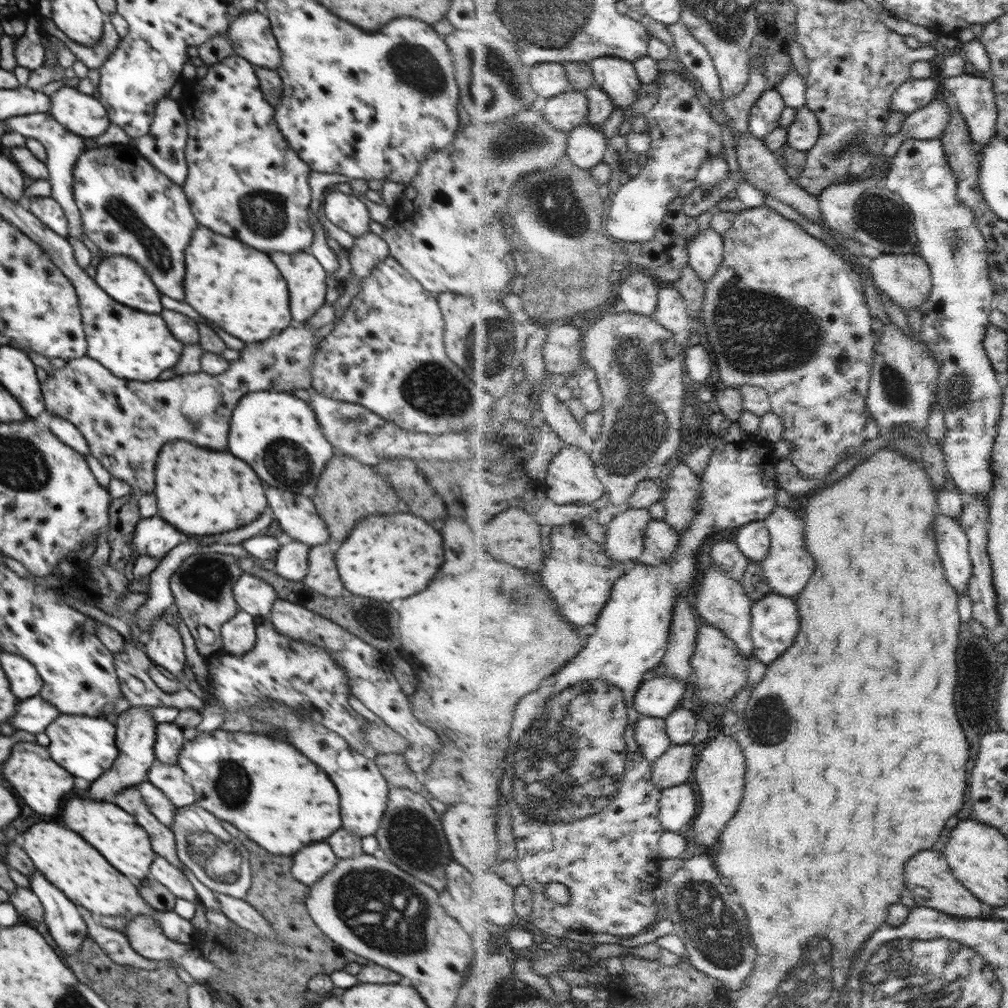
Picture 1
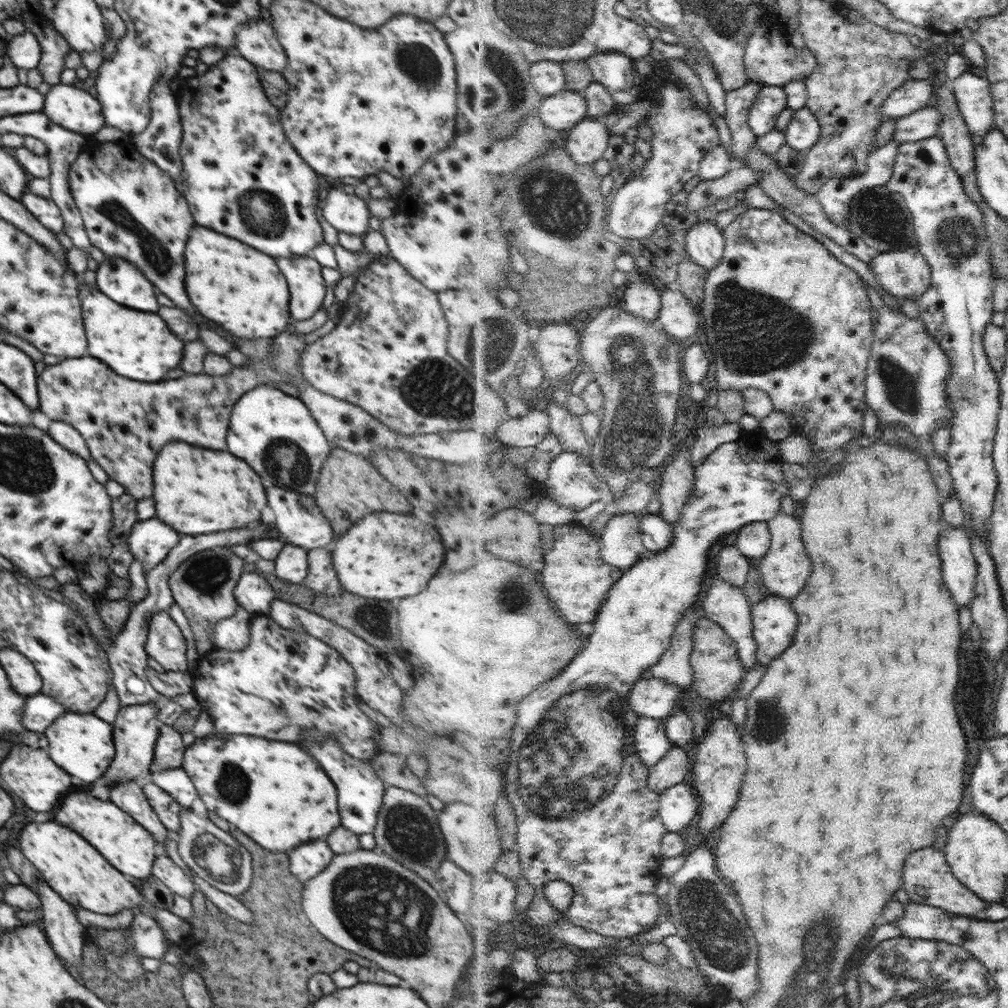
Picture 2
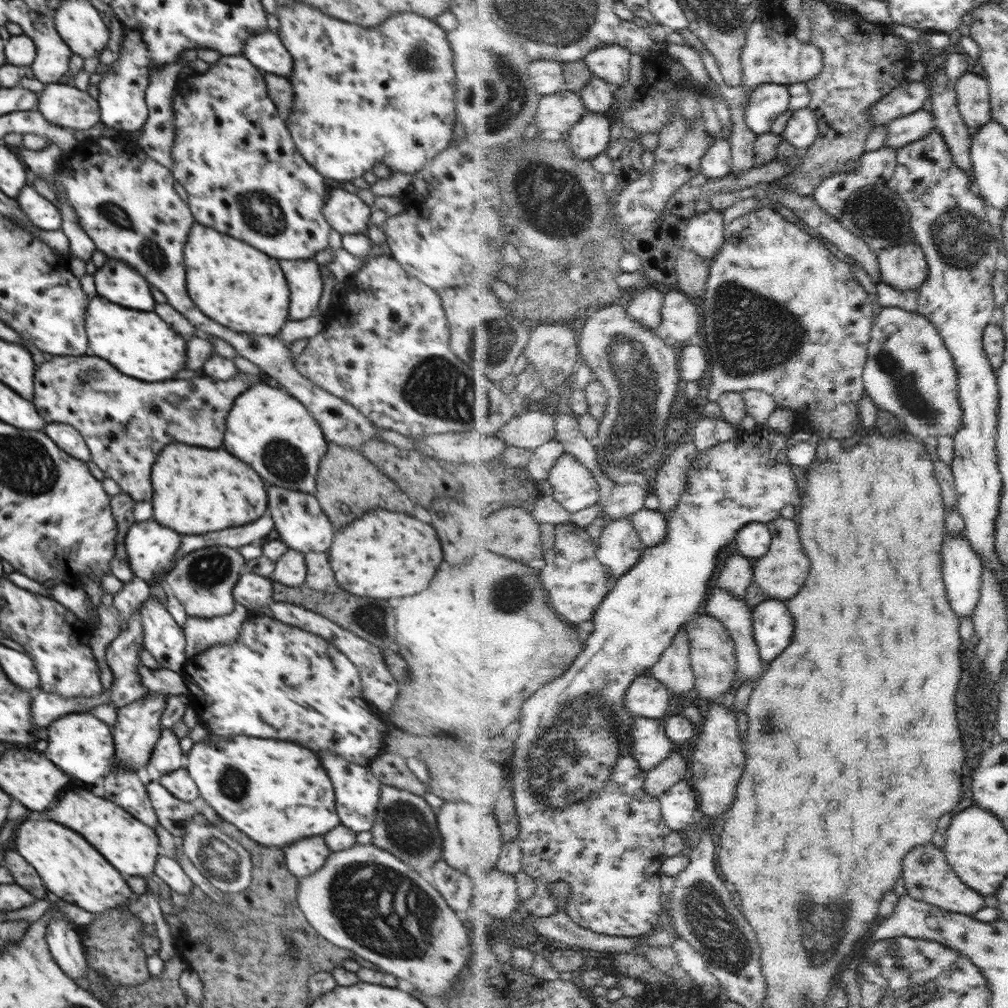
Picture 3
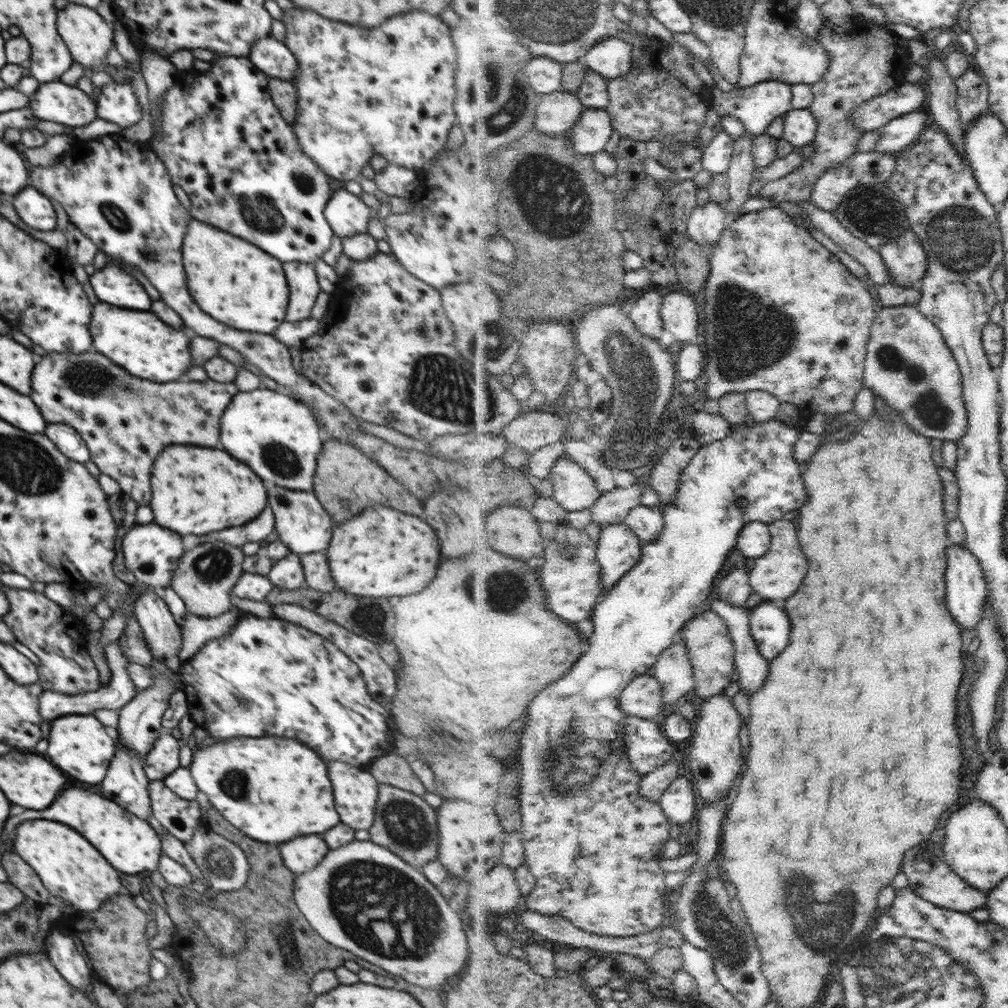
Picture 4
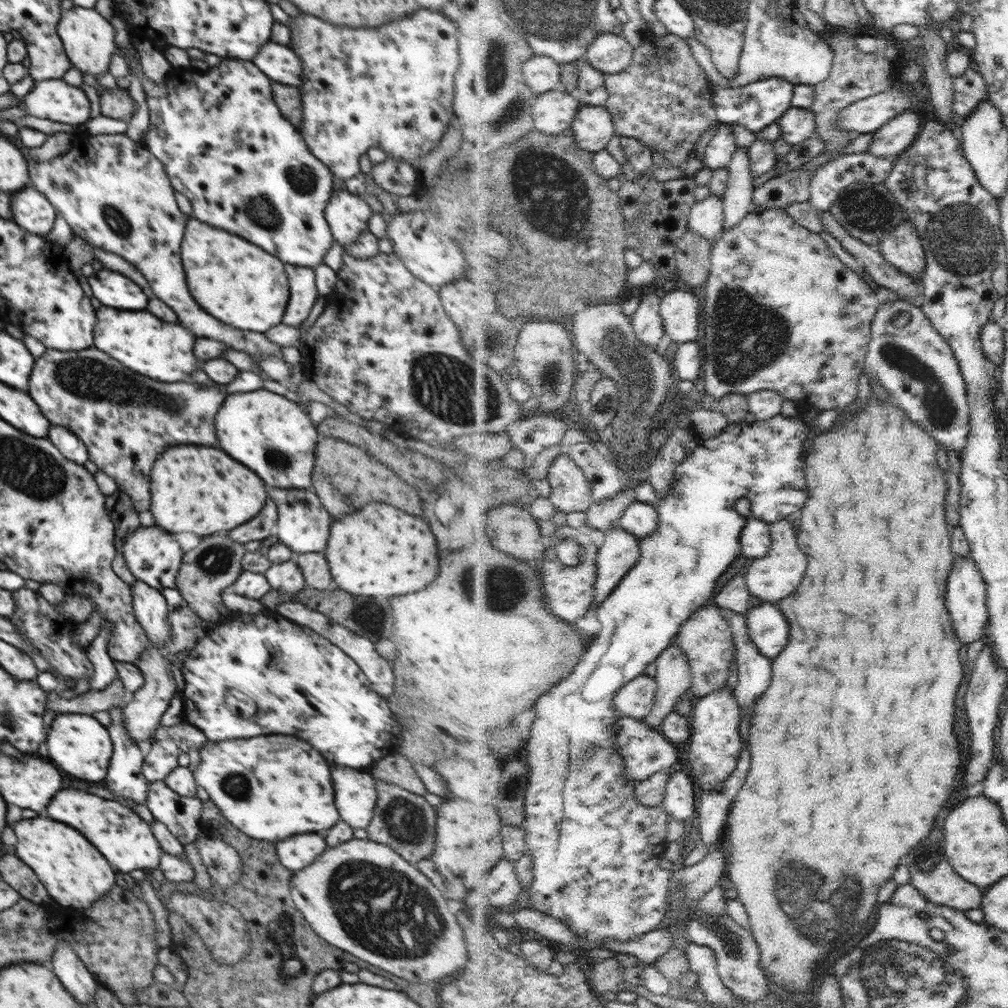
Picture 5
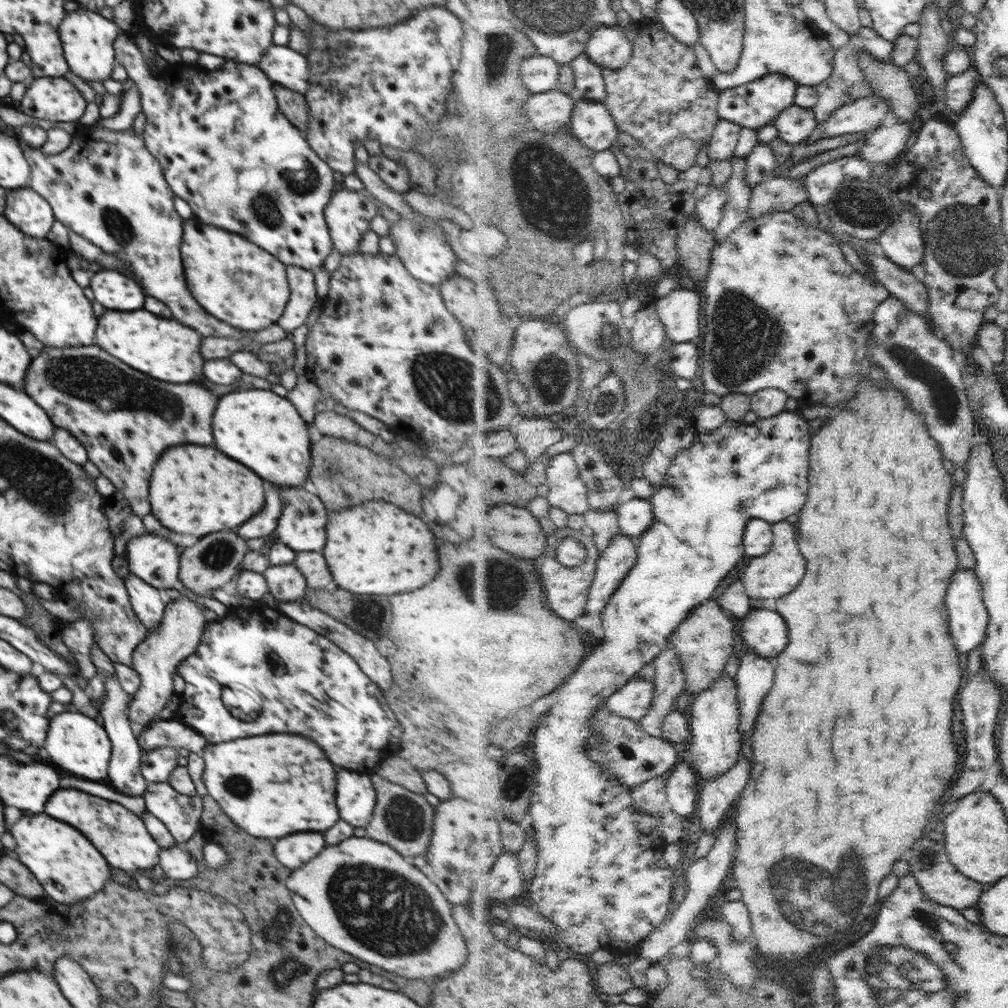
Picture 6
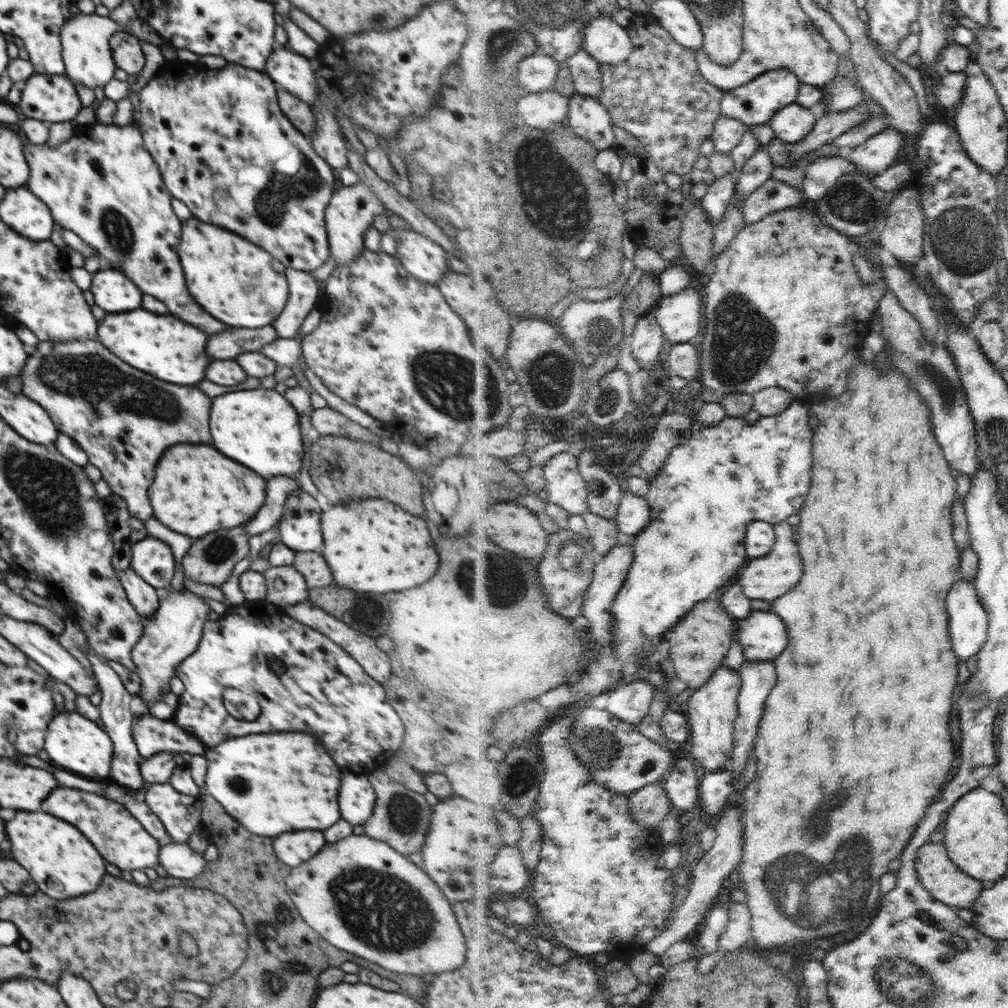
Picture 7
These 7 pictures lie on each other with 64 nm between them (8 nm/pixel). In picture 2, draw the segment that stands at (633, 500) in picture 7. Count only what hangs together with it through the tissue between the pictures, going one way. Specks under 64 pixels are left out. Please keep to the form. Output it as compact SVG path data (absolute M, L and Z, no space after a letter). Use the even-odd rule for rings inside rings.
M644 513L642 519L643 537L648 551L662 552L672 546L675 526L662 514Z

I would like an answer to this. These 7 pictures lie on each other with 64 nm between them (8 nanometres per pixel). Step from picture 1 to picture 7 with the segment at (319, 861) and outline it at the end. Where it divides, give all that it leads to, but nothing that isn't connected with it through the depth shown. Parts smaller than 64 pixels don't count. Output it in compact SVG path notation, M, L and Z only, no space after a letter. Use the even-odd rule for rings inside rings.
M298 830L284 832L274 840L276 856L286 866L292 869L307 860L310 860L326 844L323 831L310 832L310 830Z

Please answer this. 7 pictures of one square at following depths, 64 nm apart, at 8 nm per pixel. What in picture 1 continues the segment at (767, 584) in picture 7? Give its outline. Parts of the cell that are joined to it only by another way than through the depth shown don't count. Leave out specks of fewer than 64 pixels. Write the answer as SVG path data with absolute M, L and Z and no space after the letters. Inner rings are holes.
M778 506L765 522L769 525L773 537L771 553L762 562L769 584L773 592L784 594L784 596L798 596L806 590L810 578L816 572L816 558L806 544L806 520L794 508Z

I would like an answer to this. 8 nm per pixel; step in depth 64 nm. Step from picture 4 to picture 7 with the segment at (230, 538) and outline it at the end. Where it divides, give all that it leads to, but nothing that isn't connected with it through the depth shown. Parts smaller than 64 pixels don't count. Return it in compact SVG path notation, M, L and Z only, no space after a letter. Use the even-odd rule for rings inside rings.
M275 476L267 480L265 503L260 512L246 524L246 532L250 536L262 534L279 523L284 512L288 495L300 488L300 484L289 476Z

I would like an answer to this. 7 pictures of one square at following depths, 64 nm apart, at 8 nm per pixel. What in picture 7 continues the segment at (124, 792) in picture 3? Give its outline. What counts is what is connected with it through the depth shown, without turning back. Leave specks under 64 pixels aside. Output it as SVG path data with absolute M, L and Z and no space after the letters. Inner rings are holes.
M88 648L83 652L84 656L86 656L92 664L96 681L102 693L102 699L97 708L100 712L102 724L104 724L104 730L108 733L114 746L114 758L112 760L110 778L112 778L114 782L118 782L120 786L132 788L132 790L136 790L137 794L140 794L145 787L146 781L142 778L139 769L141 760L138 756L138 748L136 748L136 743L133 739L133 730L130 726L134 717L129 707L131 694L126 691L116 671L110 665L104 663L100 656L97 656L92 650L88 650Z

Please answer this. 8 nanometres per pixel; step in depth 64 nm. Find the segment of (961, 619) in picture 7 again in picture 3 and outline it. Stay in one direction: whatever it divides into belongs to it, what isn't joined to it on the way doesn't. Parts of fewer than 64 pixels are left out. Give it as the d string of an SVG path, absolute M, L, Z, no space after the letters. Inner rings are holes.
M948 534L946 552L942 552L942 556L946 556L946 592L950 592L948 596L950 604L954 604L954 612L958 612L958 616L962 619L970 618L972 620L976 603L980 598L983 560L964 535L950 537Z

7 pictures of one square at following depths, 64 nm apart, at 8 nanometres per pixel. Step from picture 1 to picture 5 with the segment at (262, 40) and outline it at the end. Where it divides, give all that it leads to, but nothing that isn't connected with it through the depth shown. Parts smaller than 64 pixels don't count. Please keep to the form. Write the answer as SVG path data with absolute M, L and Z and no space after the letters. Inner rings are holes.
M265 42L251 61L272 81L301 88L303 64L289 45Z

